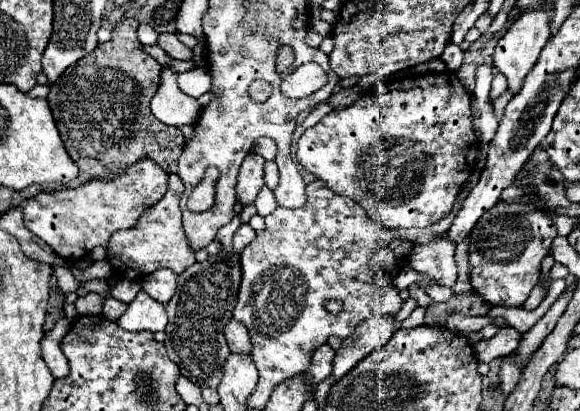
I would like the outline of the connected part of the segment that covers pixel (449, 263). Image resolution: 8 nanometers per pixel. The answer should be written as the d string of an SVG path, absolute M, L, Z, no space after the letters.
M440 235L426 245L414 247L414 253L410 255L410 267L430 273L434 279L438 279L438 283L452 287L456 281L454 249L454 241L450 241L446 235Z

